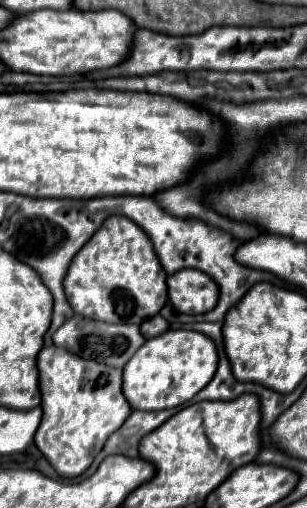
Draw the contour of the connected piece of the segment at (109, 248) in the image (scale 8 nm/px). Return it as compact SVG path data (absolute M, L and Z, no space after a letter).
M115 214L109 216L103 222L103 228L99 228L93 238L79 250L79 254L73 258L67 278L63 282L67 300L71 308L87 318L95 318L101 322L133 322L141 324L143 320L159 314L159 310L167 302L167 274L163 266L157 260L157 254L153 250L153 244L143 228L139 228L131 218Z

